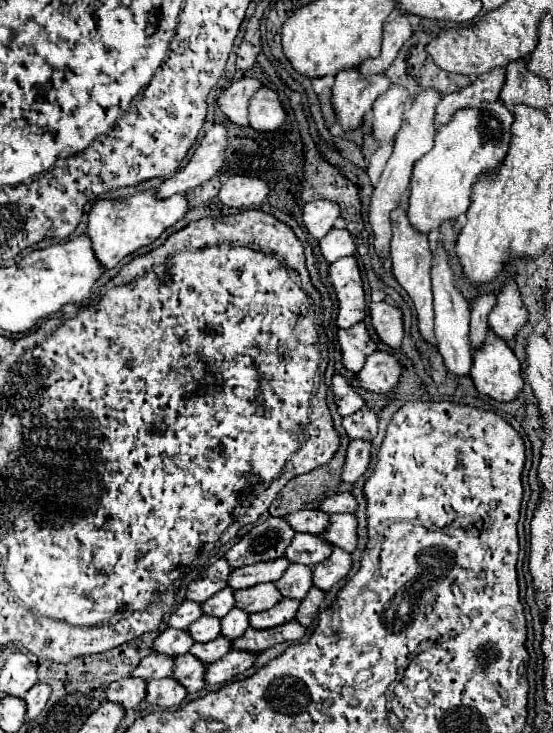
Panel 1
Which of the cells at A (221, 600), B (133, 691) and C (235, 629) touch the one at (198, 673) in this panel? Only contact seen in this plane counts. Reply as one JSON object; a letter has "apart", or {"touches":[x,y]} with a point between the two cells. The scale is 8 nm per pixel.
{"A":"apart","B":"apart","C":"apart"}

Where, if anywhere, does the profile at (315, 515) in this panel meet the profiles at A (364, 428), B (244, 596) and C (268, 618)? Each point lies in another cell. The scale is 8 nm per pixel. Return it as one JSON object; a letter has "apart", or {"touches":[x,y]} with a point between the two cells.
{"A":"apart","B":"apart","C":"apart"}

